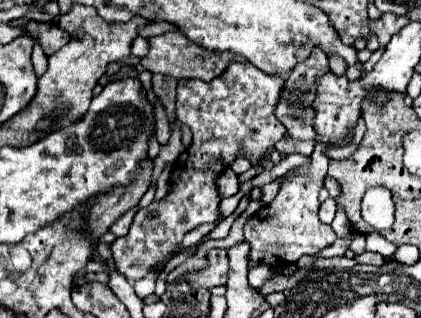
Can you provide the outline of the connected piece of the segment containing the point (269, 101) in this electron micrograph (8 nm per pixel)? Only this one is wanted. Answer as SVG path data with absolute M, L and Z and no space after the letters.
M249 61L243 63L231 63L219 77L215 77L211 83L203 83L199 79L185 79L179 81L177 87L177 119L187 125L193 131L193 143L183 153L177 163L173 163L173 173L171 177L177 177L171 181L171 193L167 193L161 201L153 201L149 207L139 209L131 229L125 237L119 237L113 245L113 259L115 259L115 269L127 277L127 281L137 281L141 279L147 271L153 269L161 259L169 257L175 247L179 247L181 239L185 237L187 231L199 227L201 223L213 223L219 213L219 193L215 187L217 175L227 167L225 163L219 161L219 155L235 155L237 151L247 153L247 159L257 163L261 155L265 155L279 139L285 137L285 127L283 123L275 117L275 107L281 97L281 89L285 85L285 77L267 77L261 69L255 69Z

